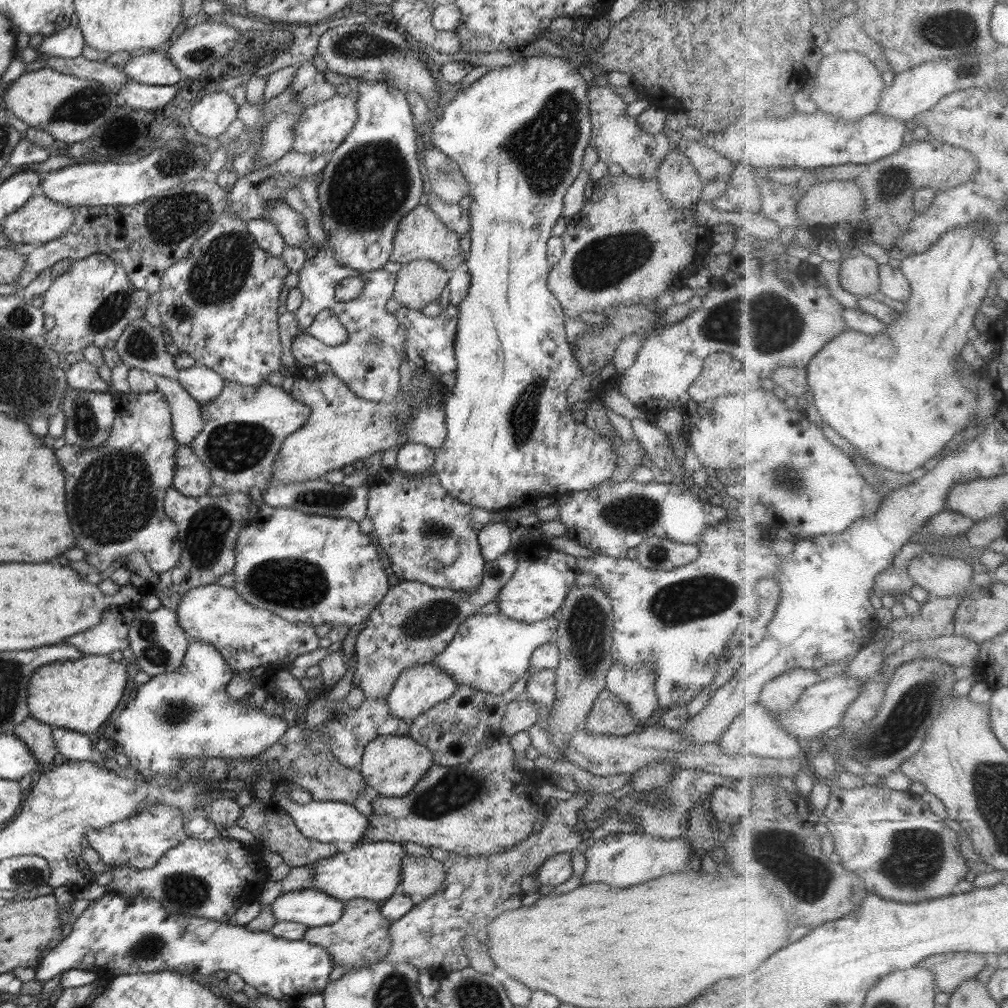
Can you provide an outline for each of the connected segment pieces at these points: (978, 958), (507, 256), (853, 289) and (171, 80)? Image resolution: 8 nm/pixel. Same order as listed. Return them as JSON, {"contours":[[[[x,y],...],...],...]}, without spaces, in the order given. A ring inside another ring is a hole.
{"contours":[[[[952,952],[932,955],[929,959],[917,964],[920,968],[930,968],[933,970],[936,975],[938,988],[940,988],[939,992],[947,992],[951,995],[958,990],[958,987],[965,980],[976,978],[986,968],[986,965],[988,965],[988,962],[981,952]]],[[[516,53],[516,62],[507,67],[487,69],[487,74],[460,90],[458,95],[442,108],[441,117],[428,131],[432,133],[432,145],[440,152],[449,156],[464,175],[469,184],[471,205],[470,219],[470,257],[466,260],[470,273],[470,286],[467,295],[459,302],[459,317],[455,332],[454,354],[457,362],[455,368],[456,386],[446,391],[443,398],[443,409],[447,435],[440,448],[435,449],[435,459],[432,465],[435,475],[448,494],[463,503],[471,504],[491,511],[511,511],[527,506],[534,506],[537,500],[548,496],[558,497],[574,491],[587,491],[594,486],[605,483],[612,478],[617,469],[616,442],[607,439],[595,430],[589,429],[584,423],[578,423],[572,417],[566,394],[571,384],[583,375],[583,368],[574,356],[570,343],[566,339],[564,323],[566,316],[559,300],[547,287],[547,278],[552,265],[547,254],[548,240],[552,237],[552,228],[562,214],[566,189],[572,186],[582,170],[583,154],[588,148],[591,138],[590,101],[588,101],[589,87],[578,73],[578,65],[572,58],[554,56],[526,57]]],[[[859,253],[843,264],[840,281],[852,294],[873,297],[882,291],[881,264],[872,256]]],[[[164,48],[134,54],[132,59],[116,67],[122,69],[129,80],[152,86],[170,86],[184,78]]]]}

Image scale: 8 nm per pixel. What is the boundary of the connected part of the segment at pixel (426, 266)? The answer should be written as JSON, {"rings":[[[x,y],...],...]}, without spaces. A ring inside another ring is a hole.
{"rings":[[[413,260],[402,265],[397,276],[393,298],[402,307],[421,310],[430,302],[439,302],[450,272],[431,260]]]}

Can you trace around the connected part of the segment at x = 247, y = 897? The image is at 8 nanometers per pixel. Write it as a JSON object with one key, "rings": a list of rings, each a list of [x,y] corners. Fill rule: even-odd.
{"rings":[[[222,833],[227,833],[231,839],[222,839]],[[222,833],[214,840],[188,837],[166,852],[152,868],[111,867],[114,878],[106,886],[104,894],[150,897],[159,900],[172,915],[231,922],[233,913],[242,904],[258,900],[262,885],[270,880],[270,869],[263,860],[263,847],[260,844],[242,843],[234,839],[235,834]]]}

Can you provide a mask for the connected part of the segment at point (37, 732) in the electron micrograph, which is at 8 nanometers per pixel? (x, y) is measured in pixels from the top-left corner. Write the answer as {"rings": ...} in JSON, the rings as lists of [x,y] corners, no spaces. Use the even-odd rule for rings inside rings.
{"rings":[[[34,718],[24,720],[12,732],[16,735],[36,757],[36,760],[47,768],[53,764],[54,756],[59,750],[52,736],[53,727],[43,724]]]}

